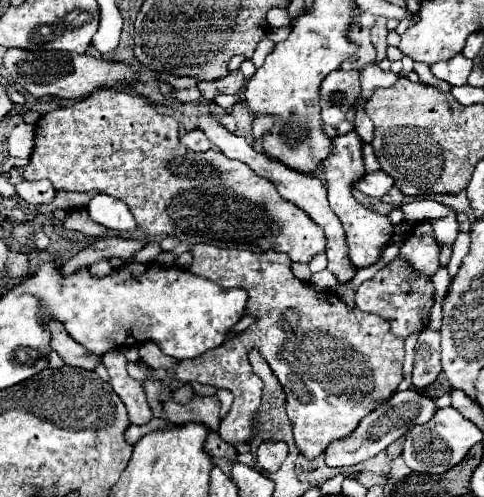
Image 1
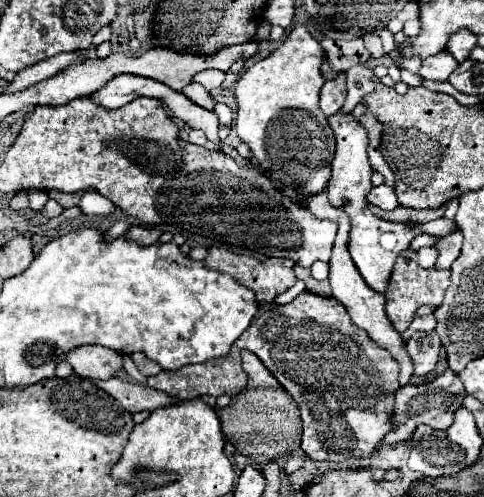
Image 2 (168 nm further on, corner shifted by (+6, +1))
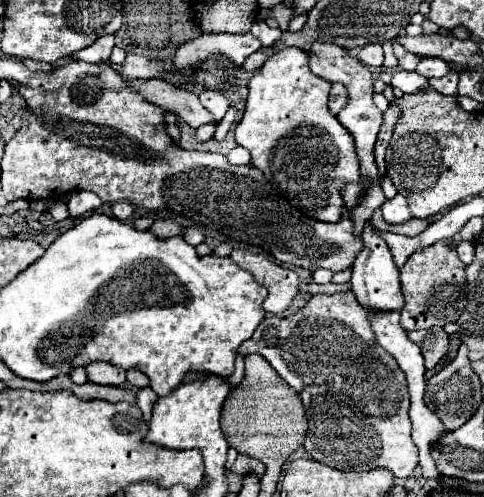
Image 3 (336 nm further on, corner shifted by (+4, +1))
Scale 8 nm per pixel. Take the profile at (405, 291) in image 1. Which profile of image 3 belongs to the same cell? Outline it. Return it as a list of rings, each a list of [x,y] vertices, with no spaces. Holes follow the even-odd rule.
[[[439,240],[423,250],[417,250],[407,258],[403,270],[399,270],[401,288],[405,296],[405,306],[401,310],[403,330],[421,330],[433,326],[445,326],[459,318],[465,302],[465,264],[459,262],[455,254],[455,242]]]

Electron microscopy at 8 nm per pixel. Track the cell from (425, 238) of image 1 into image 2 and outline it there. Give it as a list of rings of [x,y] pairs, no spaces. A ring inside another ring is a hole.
[[[421,248],[421,250],[417,252],[417,256],[419,256],[419,266],[423,266],[423,268],[433,268],[435,262],[437,262],[439,252],[437,252],[435,248]]]

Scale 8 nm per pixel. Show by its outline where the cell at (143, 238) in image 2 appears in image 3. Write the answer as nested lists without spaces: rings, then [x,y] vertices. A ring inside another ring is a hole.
[[[155,220],[151,230],[153,230],[153,234],[157,238],[171,238],[171,236],[179,234],[181,226],[177,222],[173,222],[173,220]]]

